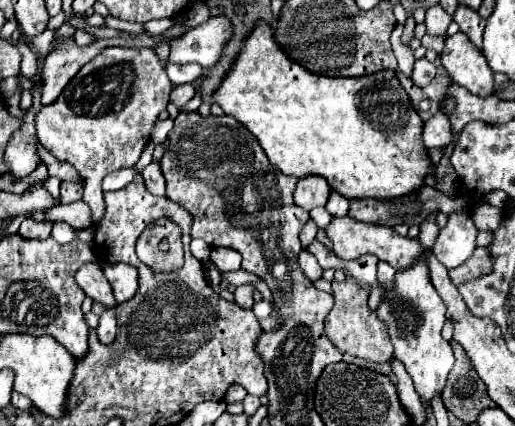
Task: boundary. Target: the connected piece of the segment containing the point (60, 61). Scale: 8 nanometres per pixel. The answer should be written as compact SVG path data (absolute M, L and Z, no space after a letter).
M62 24L60 26L60 30L56 32L56 36L54 36L54 42L58 44L58 50L56 52L52 52L52 54L48 54L46 56L46 60L44 60L44 66L42 66L42 78L44 78L44 84L42 84L42 106L50 106L50 104L54 104L56 102L56 98L62 94L62 90L64 90L64 86L76 76L76 72L86 64L86 62L90 62L96 54L100 54L100 50L102 48L111 47L111 46L122 46L122 47L135 47L135 48L143 48L143 47L156 47L161 42L170 42L172 38L166 38L166 36L148 36L146 34L140 36L136 36L135 38L104 38L98 39L94 42L94 44L90 44L90 46L78 46L76 42L74 42L74 28L72 26L68 26L68 24Z

